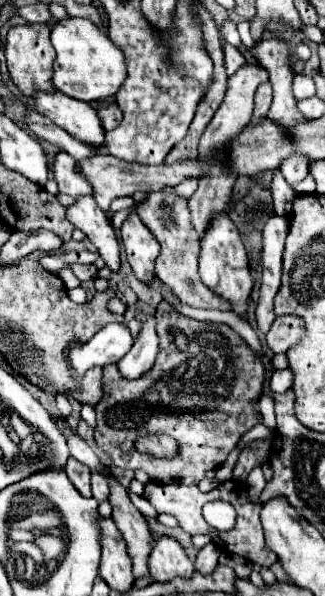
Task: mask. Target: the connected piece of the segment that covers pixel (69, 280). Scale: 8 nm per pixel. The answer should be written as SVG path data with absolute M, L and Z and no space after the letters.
M65 266L58 272L59 278L64 282L64 285L67 289L73 289L80 286L80 280L73 274L71 266Z

